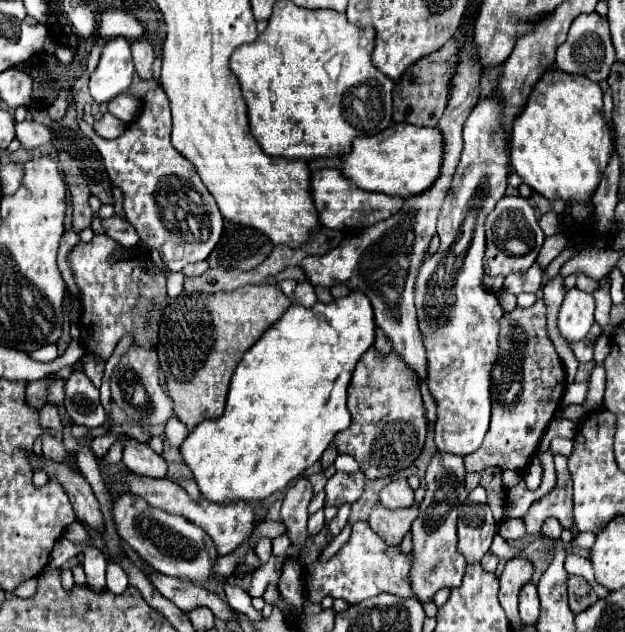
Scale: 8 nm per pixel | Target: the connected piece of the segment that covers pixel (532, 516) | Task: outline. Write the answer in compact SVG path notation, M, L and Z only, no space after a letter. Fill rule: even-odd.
M554 456L558 482L550 494L536 500L530 510L522 516L522 522L526 526L528 534L538 534L544 520L554 516L562 524L564 530L572 532L572 536L578 536L578 530L574 530L574 518L572 518L572 482L568 472L568 458L566 456Z

